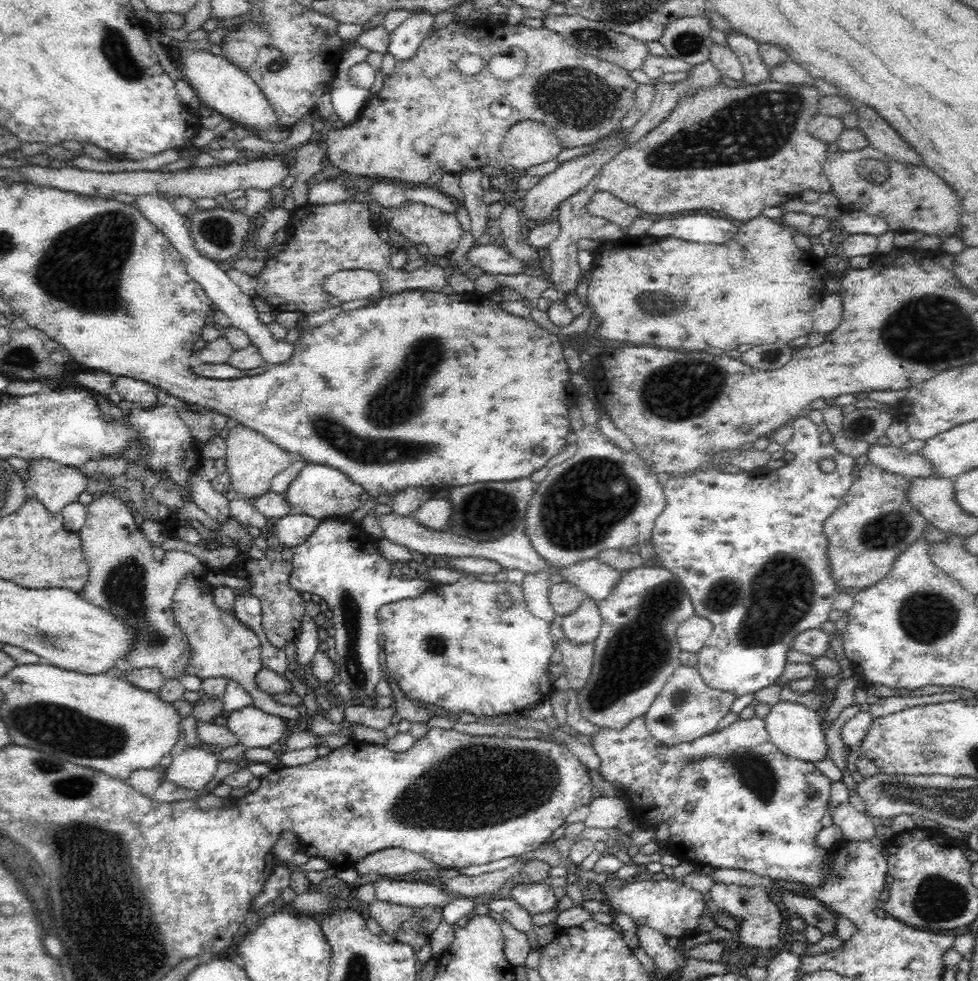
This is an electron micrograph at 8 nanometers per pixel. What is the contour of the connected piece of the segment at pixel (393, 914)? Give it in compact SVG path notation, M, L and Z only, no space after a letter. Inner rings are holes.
M378 898L369 904L369 917L375 920L382 932L389 934L394 940L400 939L400 926L408 920L415 910L406 906L398 906L380 901Z

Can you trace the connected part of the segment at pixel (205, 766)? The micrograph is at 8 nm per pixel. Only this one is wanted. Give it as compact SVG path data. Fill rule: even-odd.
M181 744L163 779L178 787L202 793L217 772L219 760L215 753L196 746Z

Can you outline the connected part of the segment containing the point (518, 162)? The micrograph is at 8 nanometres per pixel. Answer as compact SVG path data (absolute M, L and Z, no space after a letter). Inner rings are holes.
M518 120L508 129L501 144L505 161L518 170L554 160L562 149L553 128L536 120Z

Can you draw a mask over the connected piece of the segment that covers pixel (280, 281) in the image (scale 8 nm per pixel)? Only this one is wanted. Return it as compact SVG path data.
M342 200L334 204L313 205L306 203L298 205L290 211L290 218L286 222L287 239L284 248L265 260L263 269L257 274L257 297L264 298L275 313L298 311L304 315L312 312L326 310L326 308L338 308L340 300L326 293L324 284L332 273L354 269L366 269L376 272L383 282L382 297L403 291L426 290L434 293L442 293L445 286L449 285L446 278L446 268L425 264L414 271L394 270L390 266L392 255L391 243L381 241L376 235L374 220L370 219L369 208L366 204L356 200Z

